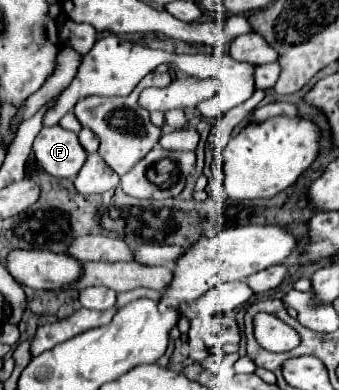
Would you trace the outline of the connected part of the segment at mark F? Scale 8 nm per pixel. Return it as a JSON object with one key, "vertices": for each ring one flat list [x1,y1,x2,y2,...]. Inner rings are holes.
{"vertices":[[60,126,42,128,34,140,36,164,54,178,74,178,86,160,78,136]]}

